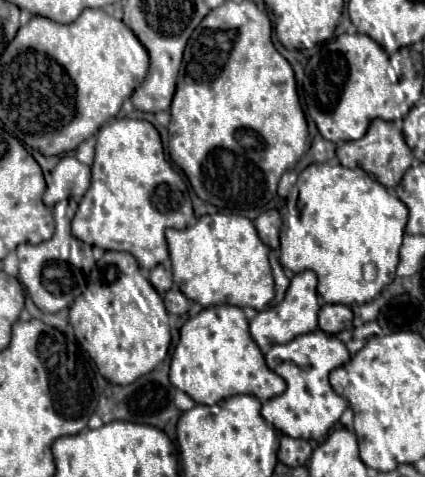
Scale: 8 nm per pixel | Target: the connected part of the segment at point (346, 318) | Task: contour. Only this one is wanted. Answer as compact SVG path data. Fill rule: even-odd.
M324 304L318 314L320 328L328 334L338 334L340 330L352 328L352 310L346 304Z

